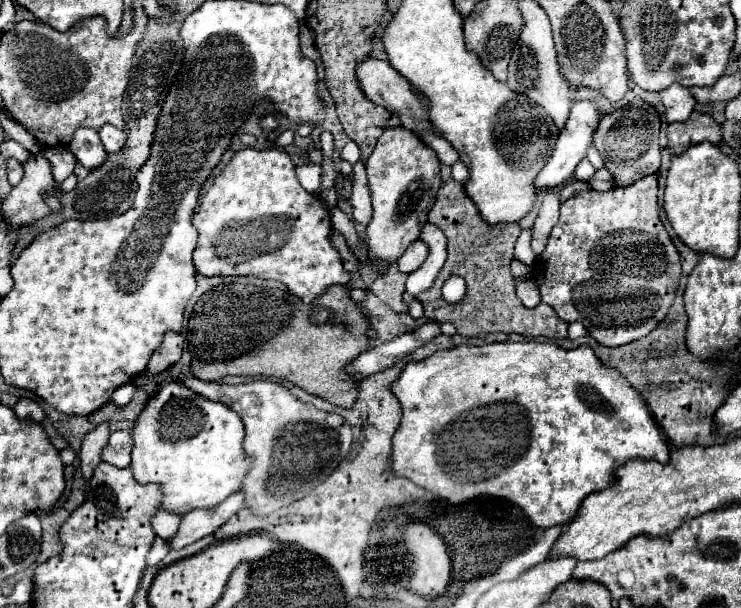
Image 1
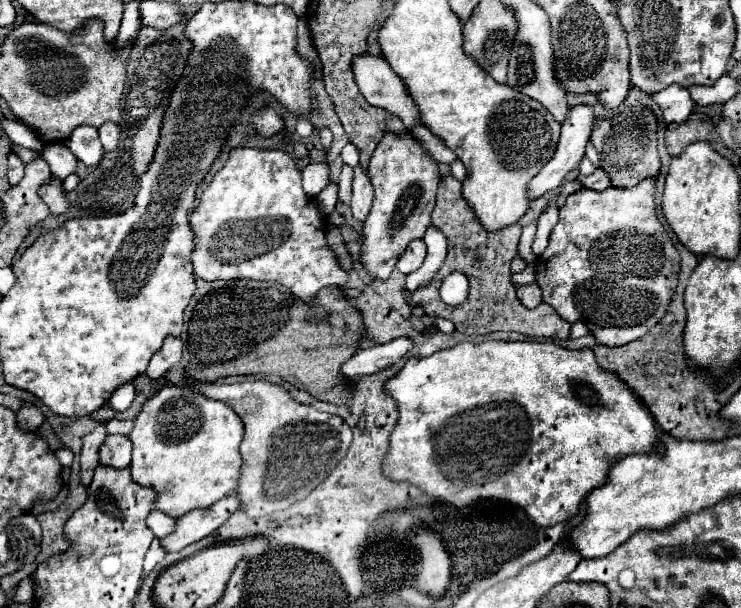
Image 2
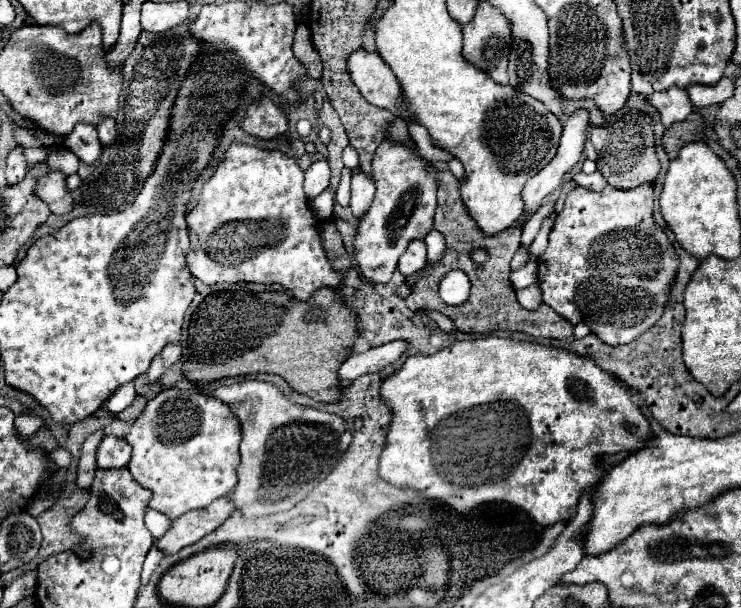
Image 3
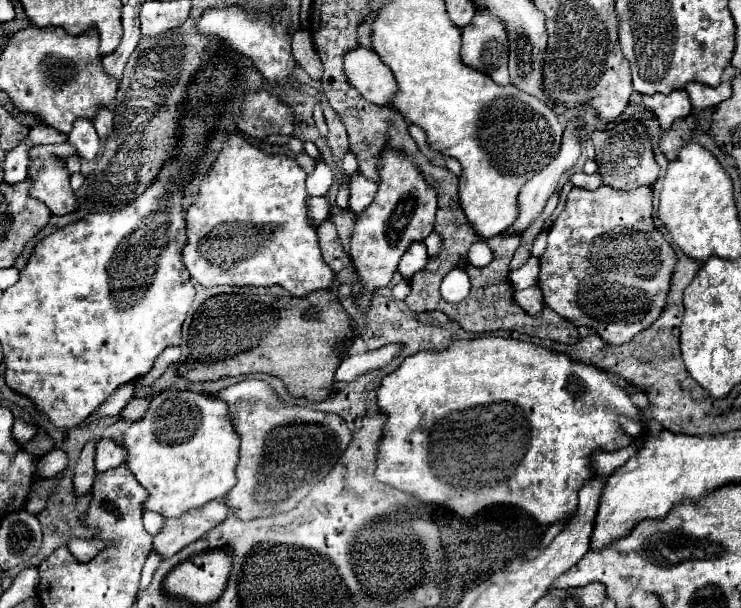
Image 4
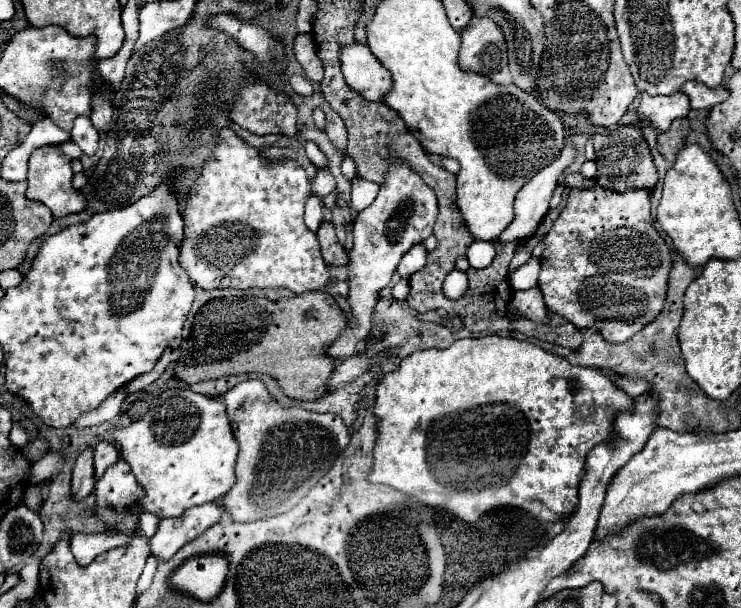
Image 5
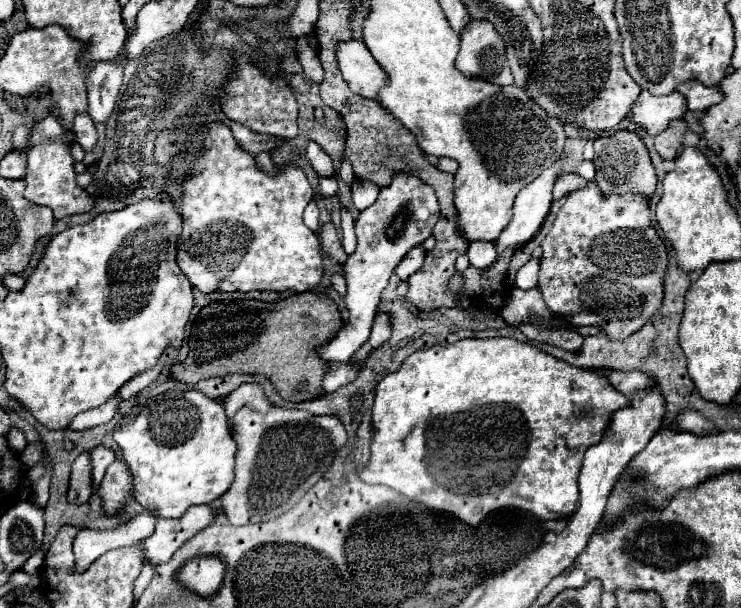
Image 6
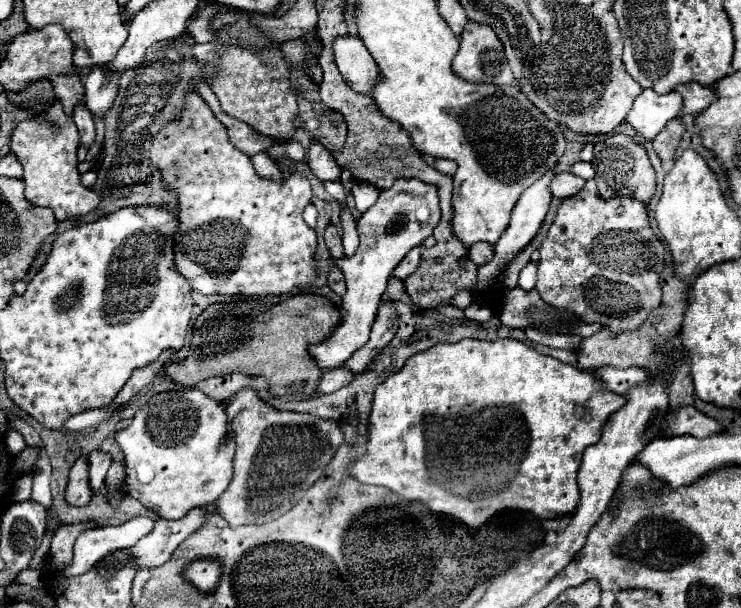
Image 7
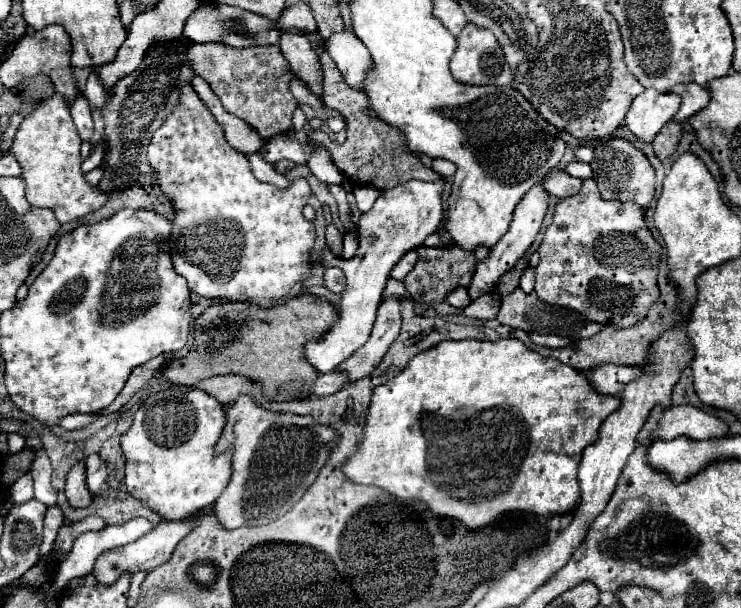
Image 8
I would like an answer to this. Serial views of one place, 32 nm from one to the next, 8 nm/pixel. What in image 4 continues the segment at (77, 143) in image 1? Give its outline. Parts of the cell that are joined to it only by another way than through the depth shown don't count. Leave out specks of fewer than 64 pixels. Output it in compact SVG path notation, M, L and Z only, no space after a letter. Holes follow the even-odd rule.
M76 120L72 132L68 134L68 142L78 148L78 154L86 160L96 158L100 148L100 138L90 120Z

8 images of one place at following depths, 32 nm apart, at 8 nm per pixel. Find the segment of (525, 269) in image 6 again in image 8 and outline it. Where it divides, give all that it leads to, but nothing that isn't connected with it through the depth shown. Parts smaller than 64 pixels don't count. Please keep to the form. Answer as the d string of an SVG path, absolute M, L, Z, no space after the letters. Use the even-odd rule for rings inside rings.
M528 267L520 278L519 287L526 292L526 294L532 294L534 292L535 285L535 271L534 268Z

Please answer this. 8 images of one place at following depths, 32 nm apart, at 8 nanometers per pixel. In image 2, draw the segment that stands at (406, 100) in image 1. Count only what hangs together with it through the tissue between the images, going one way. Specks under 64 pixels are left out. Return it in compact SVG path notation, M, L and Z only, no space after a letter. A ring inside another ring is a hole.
M356 54L352 58L352 74L362 92L362 96L378 108L396 114L406 128L420 124L418 108L408 100L406 86L392 72L386 60L372 54Z

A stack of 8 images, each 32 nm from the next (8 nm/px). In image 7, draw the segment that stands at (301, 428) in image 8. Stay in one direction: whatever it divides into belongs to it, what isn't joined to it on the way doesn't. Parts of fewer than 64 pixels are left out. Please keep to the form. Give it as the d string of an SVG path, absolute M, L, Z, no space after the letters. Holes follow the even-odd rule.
M250 388L240 390L226 404L226 414L228 414L226 438L236 444L234 476L226 492L218 498L216 510L232 528L244 526L244 524L264 524L288 512L304 496L304 492L320 478L320 472L330 462L336 448L344 442L344 434L340 426L334 424L332 420L318 420L310 414L274 410L272 406L258 400L254 390Z

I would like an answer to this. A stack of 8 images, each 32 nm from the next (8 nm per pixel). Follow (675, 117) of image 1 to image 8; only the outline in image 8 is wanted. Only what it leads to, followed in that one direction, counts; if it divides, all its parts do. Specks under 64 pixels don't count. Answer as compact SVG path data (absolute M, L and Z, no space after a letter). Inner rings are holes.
M646 88L640 96L632 100L622 126L626 126L634 138L642 142L652 142L660 128L670 122L670 118L680 108L680 96L660 94L654 88Z

